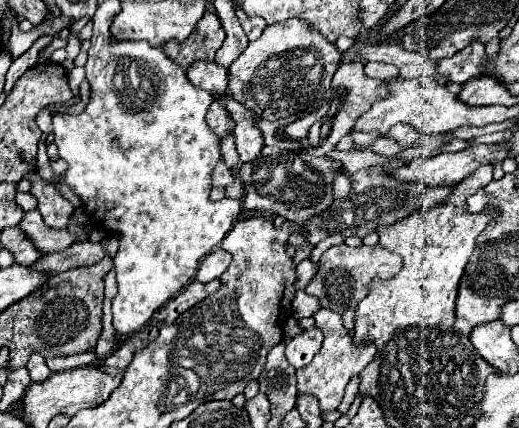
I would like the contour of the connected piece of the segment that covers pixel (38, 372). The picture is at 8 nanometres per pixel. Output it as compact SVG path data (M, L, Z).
M33 353L33 355L31 355L31 359L29 359L26 368L32 382L45 381L45 379L51 375L49 367L45 365L45 357L39 355L39 353Z

